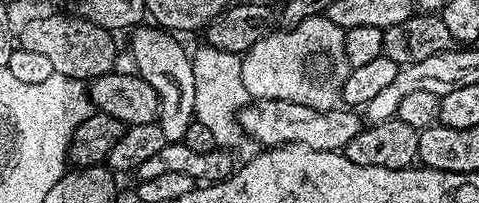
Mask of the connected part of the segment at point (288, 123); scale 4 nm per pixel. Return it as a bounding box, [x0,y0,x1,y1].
[238,100,365,152]

